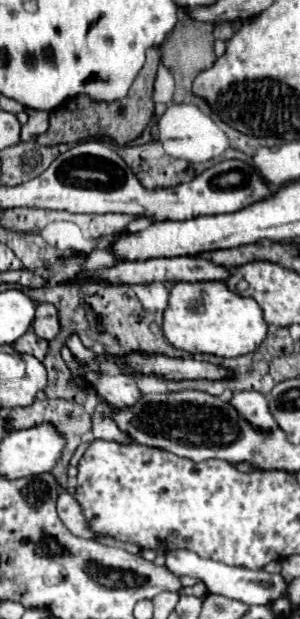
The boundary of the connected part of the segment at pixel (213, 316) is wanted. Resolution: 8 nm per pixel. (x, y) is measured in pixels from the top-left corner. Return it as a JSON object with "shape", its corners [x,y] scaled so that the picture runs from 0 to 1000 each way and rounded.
{"shape":[[[593,454],[580,457],[540,522],[547,544],[607,567],[720,577],[793,577],[840,570],[887,544],[893,525],[860,489],[780,473],[747,454]]]}

